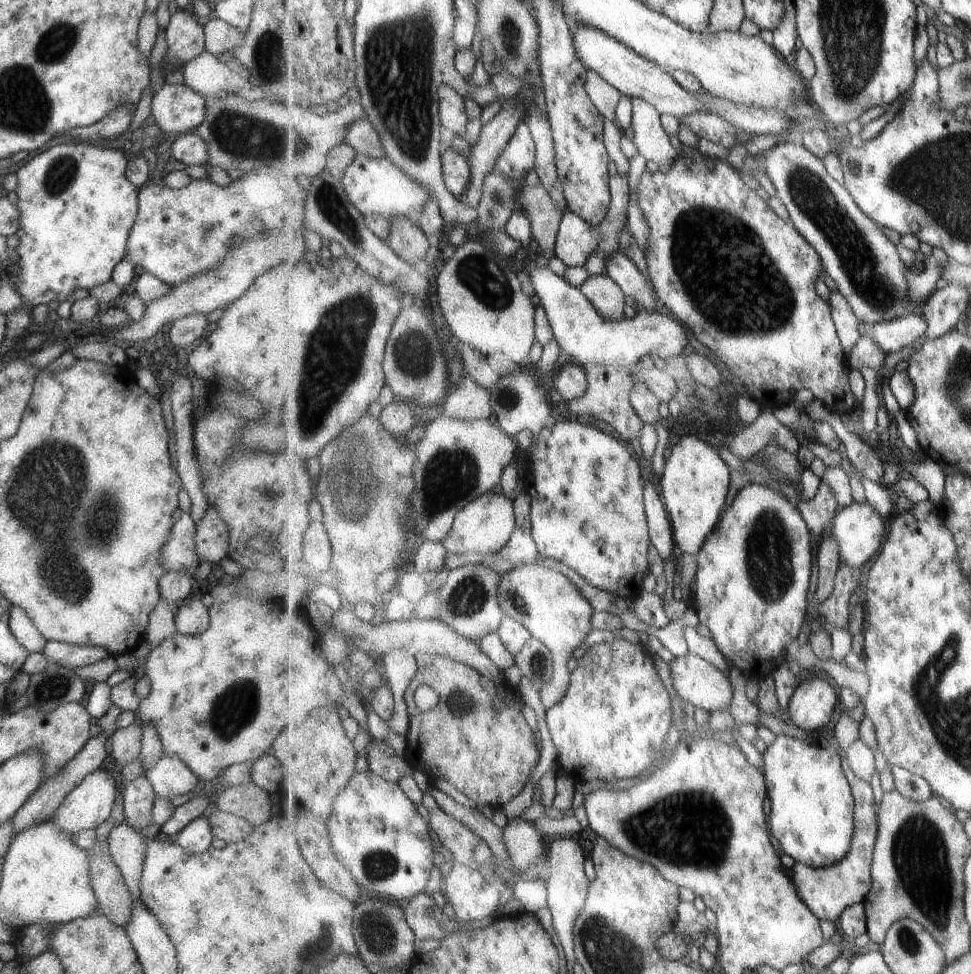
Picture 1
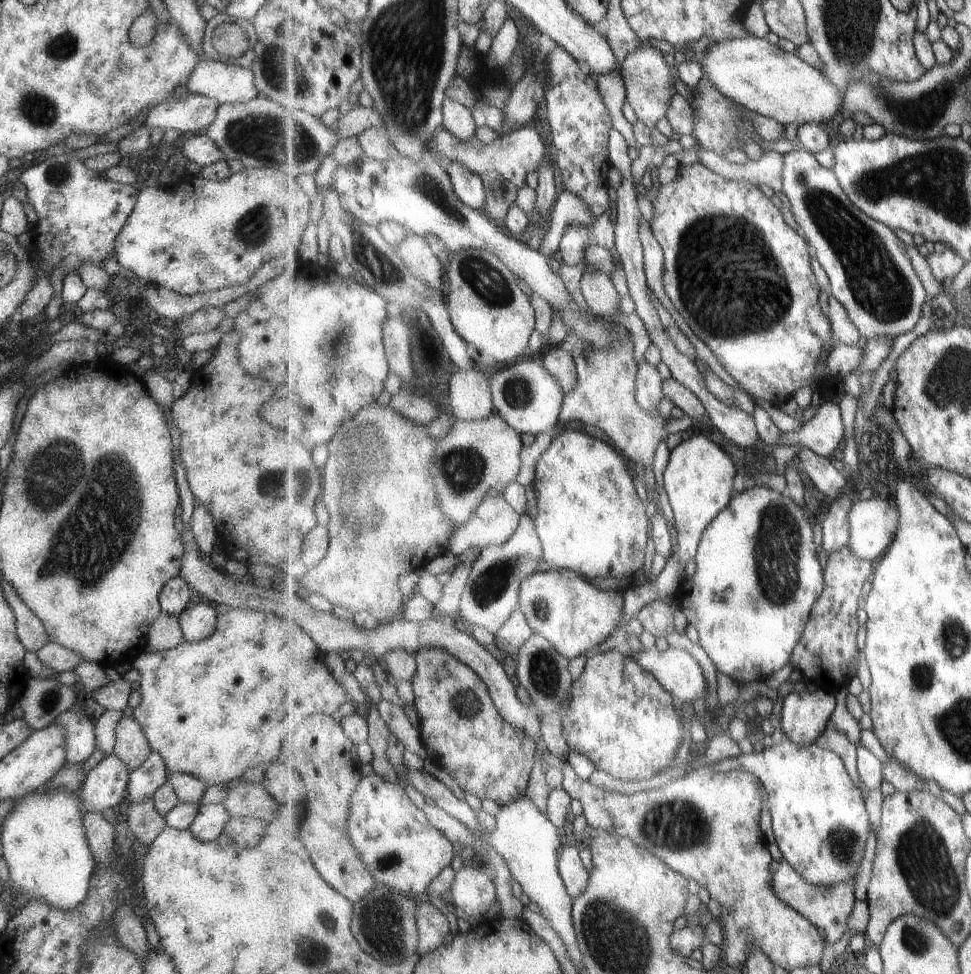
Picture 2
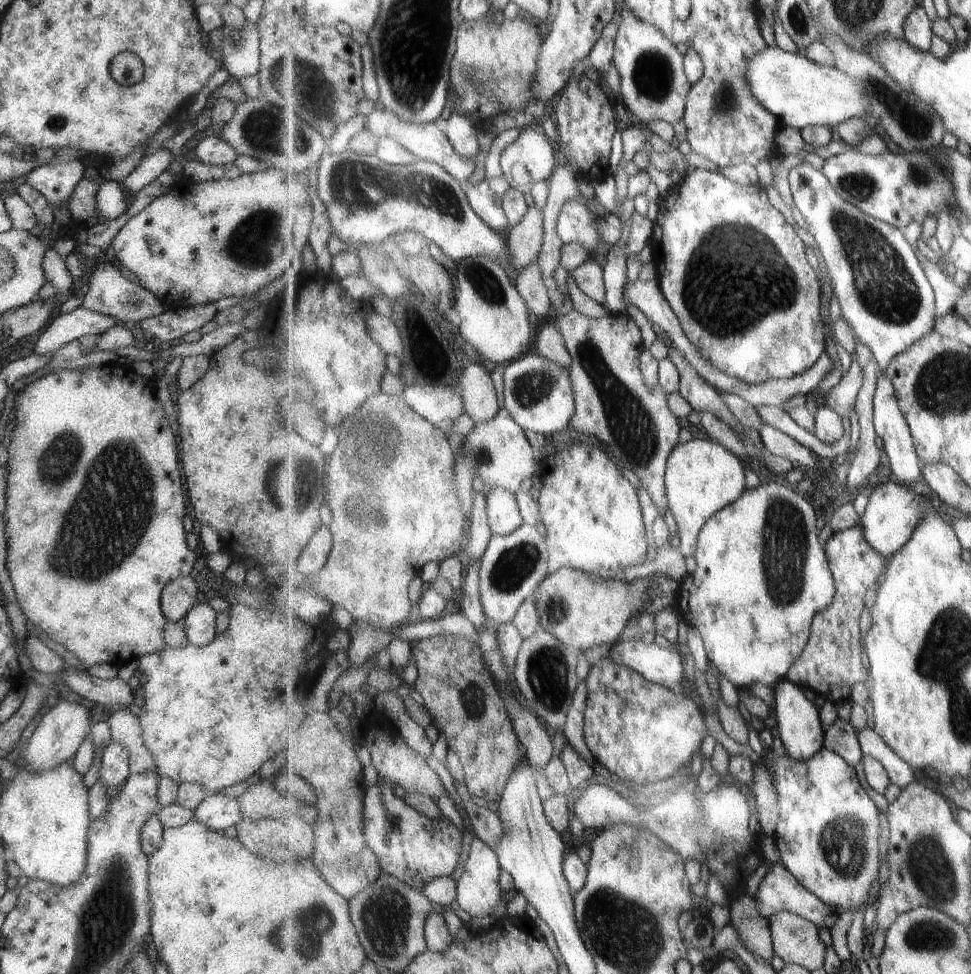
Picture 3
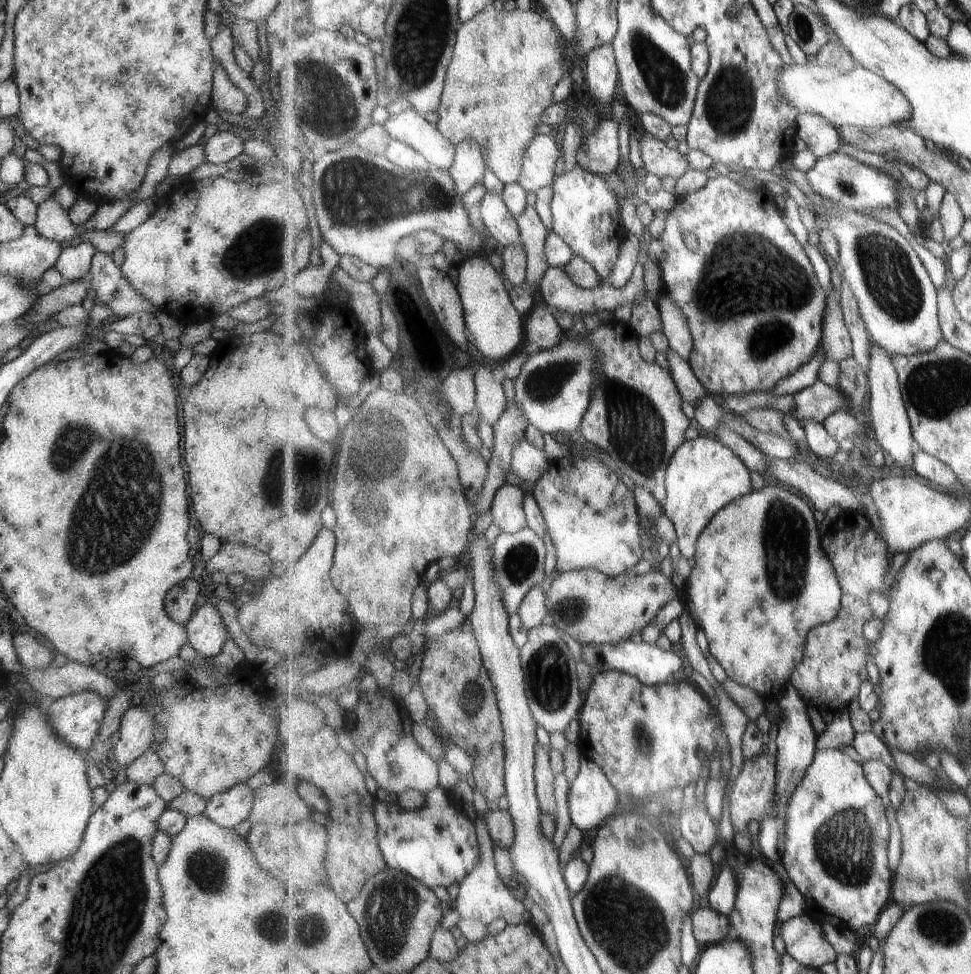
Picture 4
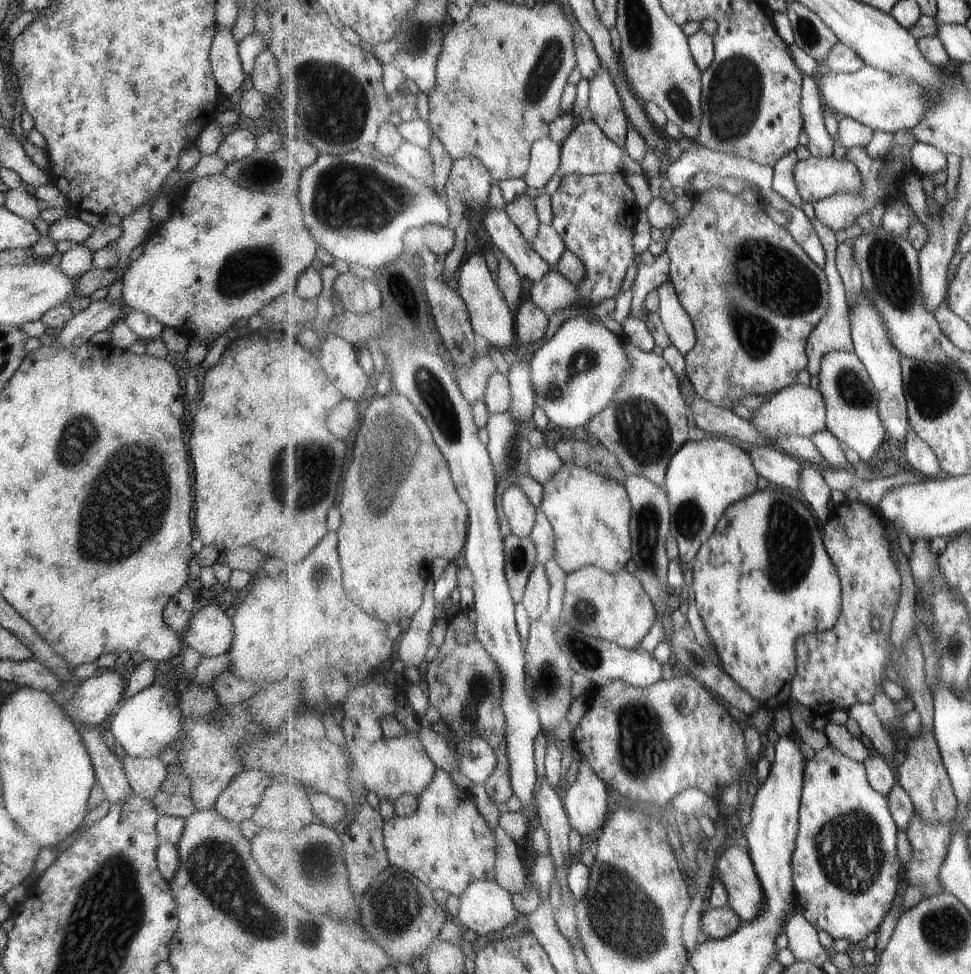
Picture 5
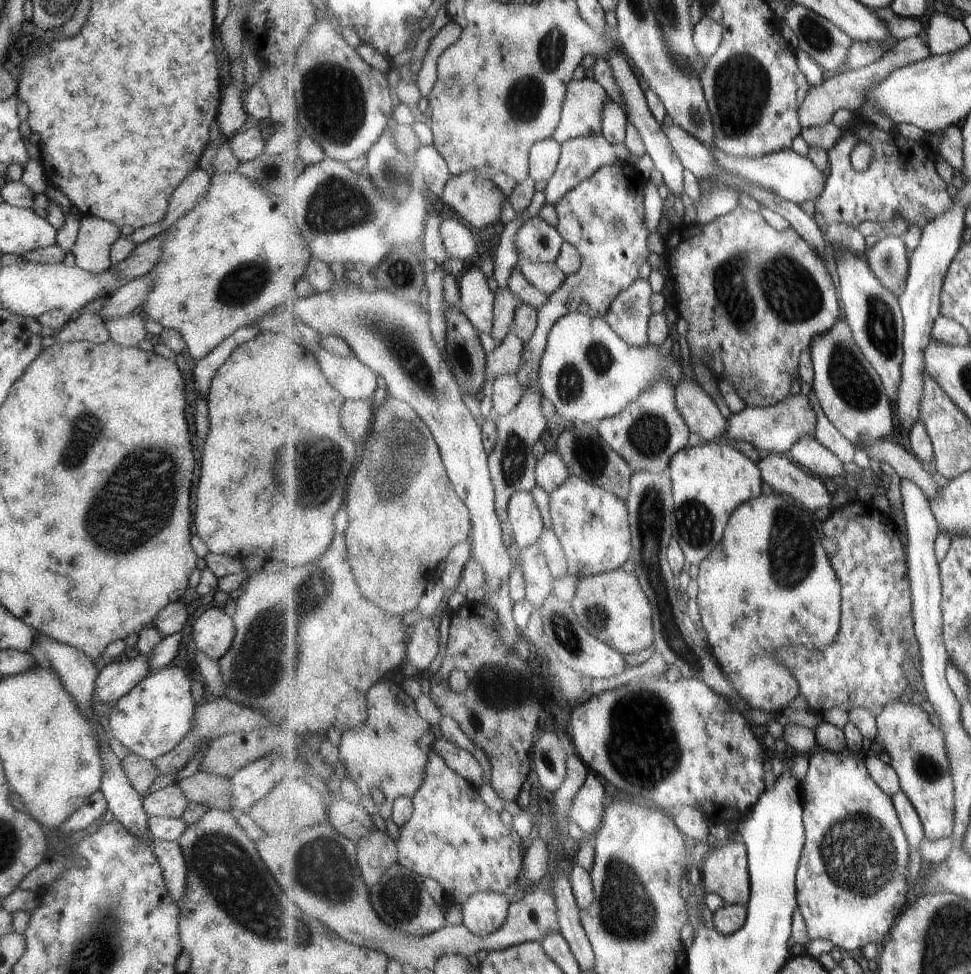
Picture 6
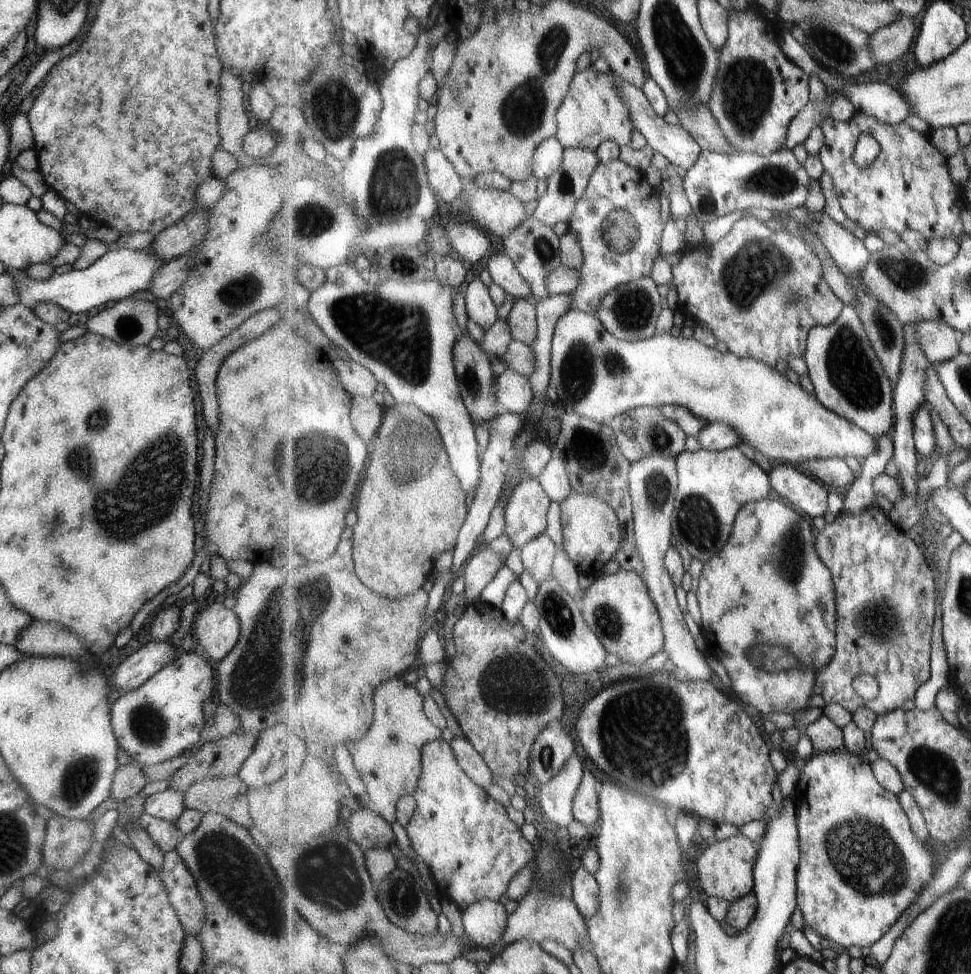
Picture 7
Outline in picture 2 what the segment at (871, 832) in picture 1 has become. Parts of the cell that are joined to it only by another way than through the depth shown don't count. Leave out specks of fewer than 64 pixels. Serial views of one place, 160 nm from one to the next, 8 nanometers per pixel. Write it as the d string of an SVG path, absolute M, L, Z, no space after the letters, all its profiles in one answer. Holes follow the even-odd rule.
M831 720L825 732L817 738L816 746L825 748L827 750L835 751L846 764L846 769L850 772L851 778L861 790L863 800L869 796L869 787L863 782L860 777L860 770L858 769L858 748L844 732L841 732L836 727L836 724ZM786 860L779 864L778 869L773 873L773 884L775 884L775 896L783 904L795 909L801 916L807 917L817 928L822 928L826 933L826 944L835 944L843 938L843 934L849 928L848 919L853 912L853 888L854 881L841 884L838 887L827 889L818 885L809 884Z

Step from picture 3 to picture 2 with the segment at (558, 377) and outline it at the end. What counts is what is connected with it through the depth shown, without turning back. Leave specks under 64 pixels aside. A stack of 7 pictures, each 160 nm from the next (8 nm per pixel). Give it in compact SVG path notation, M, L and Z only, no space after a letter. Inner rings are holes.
M529 357L518 361L508 368L500 368L489 373L492 395L496 412L498 412L519 434L543 434L543 432L556 432L558 430L562 408L566 393L561 388L559 381L547 370L540 357Z

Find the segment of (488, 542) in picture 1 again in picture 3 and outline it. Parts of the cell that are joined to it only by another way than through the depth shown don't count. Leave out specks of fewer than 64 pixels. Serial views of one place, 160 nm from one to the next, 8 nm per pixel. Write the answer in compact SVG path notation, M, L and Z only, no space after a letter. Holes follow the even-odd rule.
M495 487L487 495L488 523L493 535L509 536L525 524L513 491Z

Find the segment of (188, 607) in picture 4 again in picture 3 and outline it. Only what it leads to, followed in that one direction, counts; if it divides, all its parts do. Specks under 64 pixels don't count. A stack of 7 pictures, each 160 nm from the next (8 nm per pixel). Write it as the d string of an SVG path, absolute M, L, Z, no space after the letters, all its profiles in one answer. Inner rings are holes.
M181 575L169 581L160 592L160 611L167 621L181 621L197 600L196 583L189 575Z

